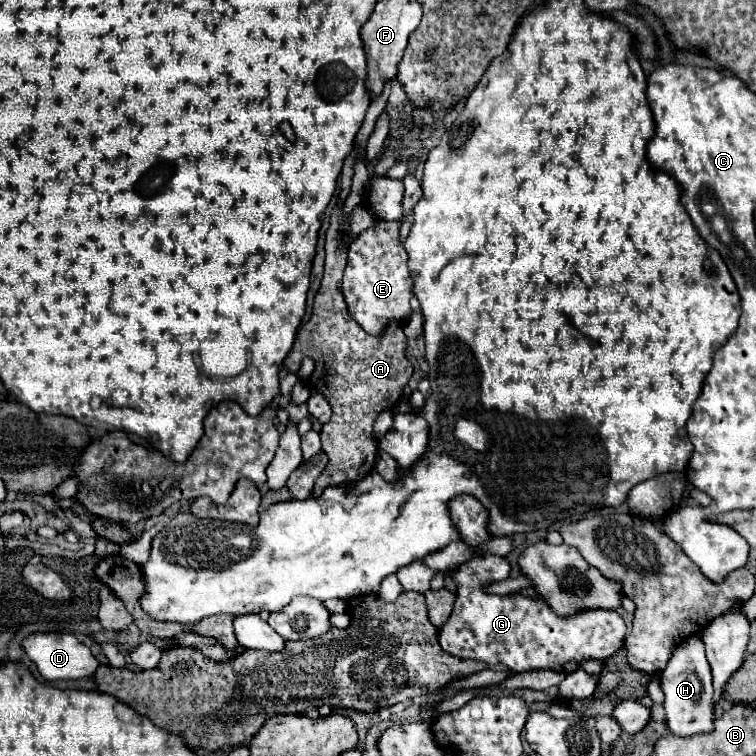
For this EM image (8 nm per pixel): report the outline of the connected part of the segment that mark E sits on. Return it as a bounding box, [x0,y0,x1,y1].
[343,220,413,336]

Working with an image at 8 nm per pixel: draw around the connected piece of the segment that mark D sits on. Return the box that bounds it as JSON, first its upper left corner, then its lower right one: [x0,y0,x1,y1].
[23,634,99,680]

